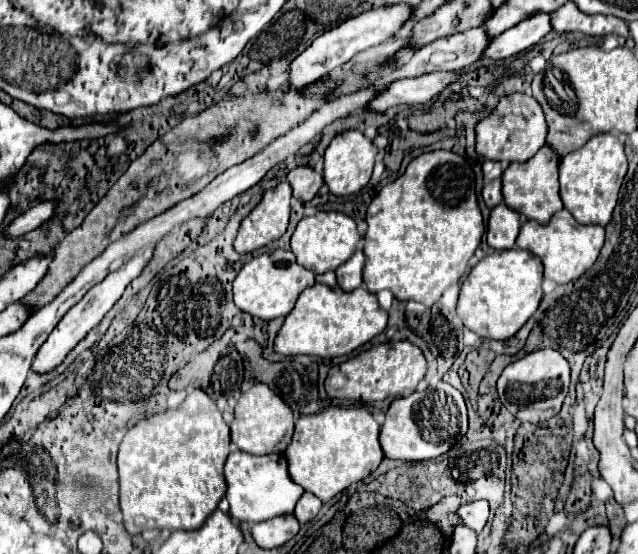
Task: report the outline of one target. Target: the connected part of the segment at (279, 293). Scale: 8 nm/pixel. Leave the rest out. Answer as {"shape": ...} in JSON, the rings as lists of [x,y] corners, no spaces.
{"shape":[[[276,249],[254,257],[240,269],[240,273],[234,279],[234,303],[236,307],[258,319],[286,317],[294,309],[300,293],[312,285],[314,273],[302,267],[292,251]]]}

